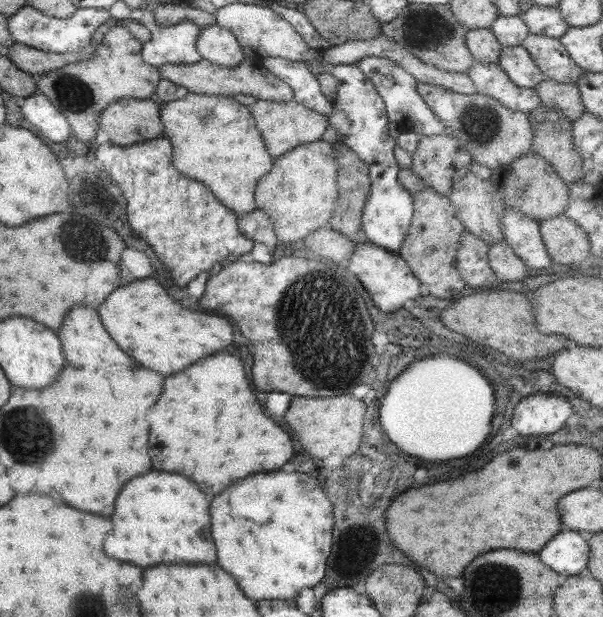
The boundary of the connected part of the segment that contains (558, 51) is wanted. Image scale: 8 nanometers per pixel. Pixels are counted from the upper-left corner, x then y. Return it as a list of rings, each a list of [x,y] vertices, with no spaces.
[[[528,33],[521,46],[530,54],[537,68],[558,83],[574,83],[583,73],[558,39]]]

